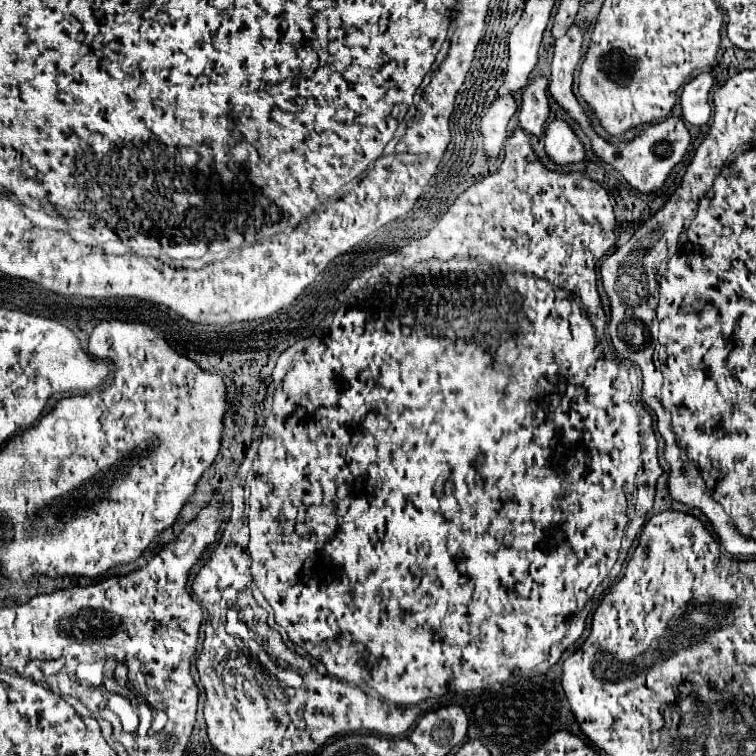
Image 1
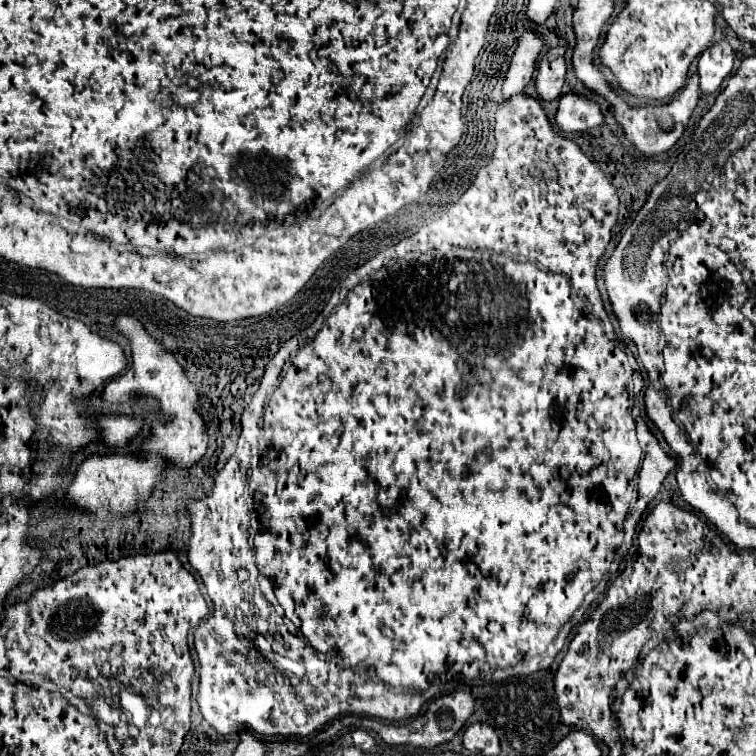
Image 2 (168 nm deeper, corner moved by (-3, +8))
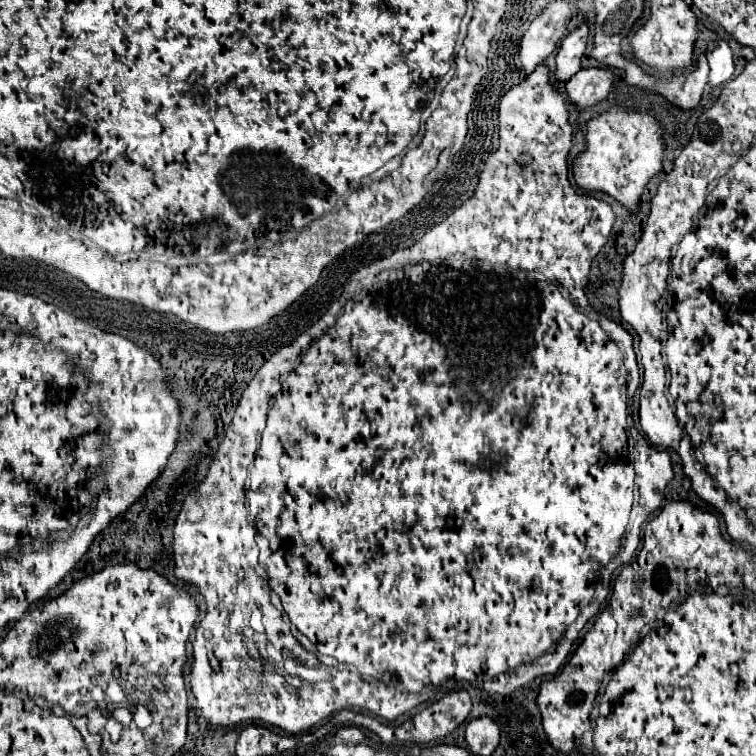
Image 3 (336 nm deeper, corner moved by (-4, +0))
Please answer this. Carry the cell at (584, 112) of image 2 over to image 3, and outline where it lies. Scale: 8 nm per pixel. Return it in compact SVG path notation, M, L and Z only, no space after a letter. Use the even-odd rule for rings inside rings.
M581 68L567 82L567 96L579 108L589 108L607 98L615 74L607 68Z

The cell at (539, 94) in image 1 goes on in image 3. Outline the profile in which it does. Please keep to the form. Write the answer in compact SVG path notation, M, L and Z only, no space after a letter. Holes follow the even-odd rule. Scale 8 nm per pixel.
M583 22L579 28L571 30L557 52L557 70L555 78L557 80L569 80L573 74L581 70L581 58L587 48L587 38L589 38L589 22Z

